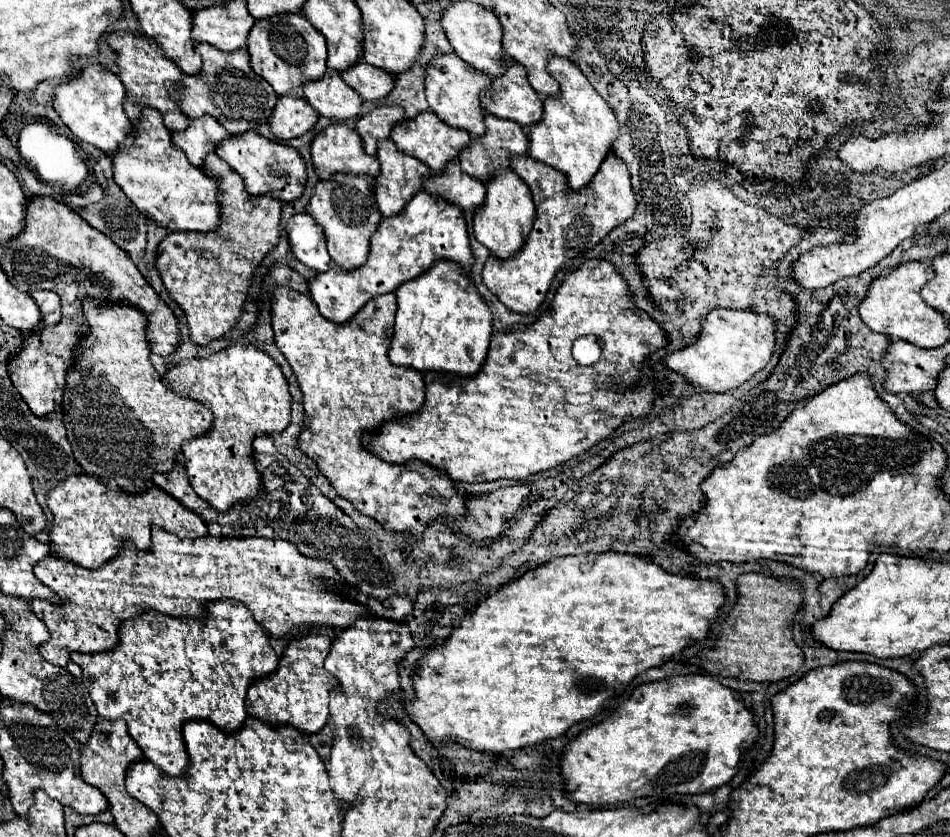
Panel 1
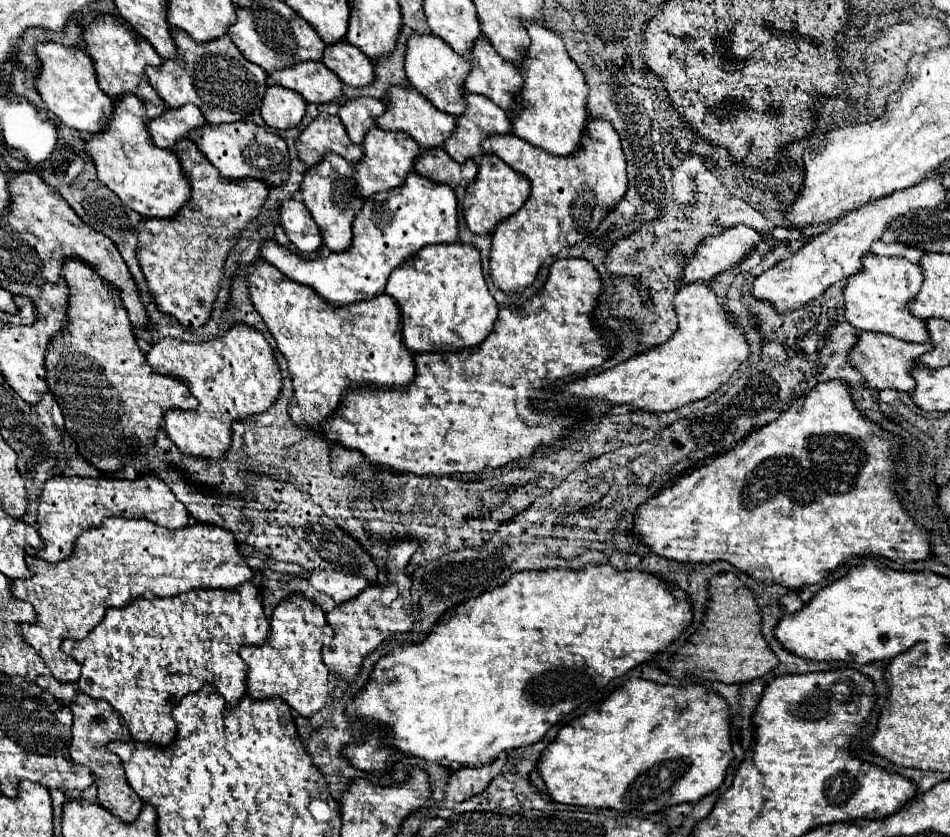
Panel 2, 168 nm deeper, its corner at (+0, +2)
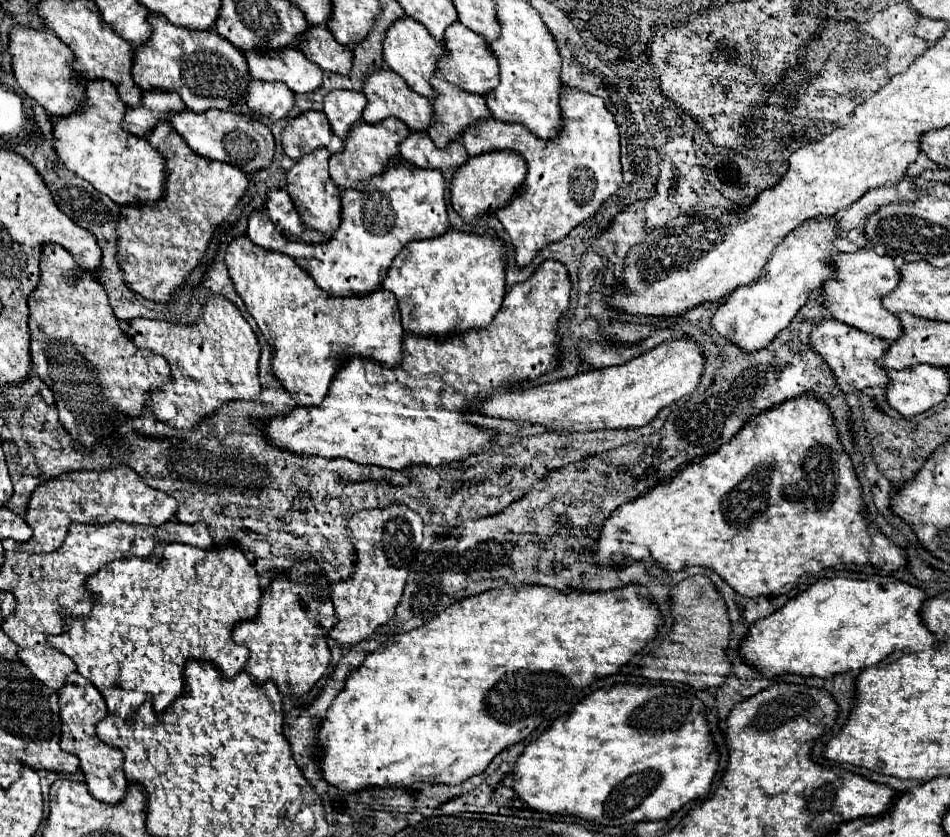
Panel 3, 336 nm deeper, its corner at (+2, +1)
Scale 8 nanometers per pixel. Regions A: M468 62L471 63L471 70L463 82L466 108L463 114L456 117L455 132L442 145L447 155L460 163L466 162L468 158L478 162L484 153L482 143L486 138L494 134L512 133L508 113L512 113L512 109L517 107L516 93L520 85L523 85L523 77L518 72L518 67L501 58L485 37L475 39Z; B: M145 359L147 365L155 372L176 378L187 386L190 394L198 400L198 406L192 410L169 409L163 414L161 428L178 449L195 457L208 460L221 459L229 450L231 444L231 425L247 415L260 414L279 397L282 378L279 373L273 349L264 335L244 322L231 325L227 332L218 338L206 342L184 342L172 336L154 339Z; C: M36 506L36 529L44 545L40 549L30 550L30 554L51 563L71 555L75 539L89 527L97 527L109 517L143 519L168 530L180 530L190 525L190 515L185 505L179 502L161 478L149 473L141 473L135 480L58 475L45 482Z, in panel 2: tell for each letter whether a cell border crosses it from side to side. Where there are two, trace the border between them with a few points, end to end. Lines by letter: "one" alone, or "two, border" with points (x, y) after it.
A: two, border (464, 91), (468, 90), (488, 97), (500, 108), (508, 112)
B: one
C: one

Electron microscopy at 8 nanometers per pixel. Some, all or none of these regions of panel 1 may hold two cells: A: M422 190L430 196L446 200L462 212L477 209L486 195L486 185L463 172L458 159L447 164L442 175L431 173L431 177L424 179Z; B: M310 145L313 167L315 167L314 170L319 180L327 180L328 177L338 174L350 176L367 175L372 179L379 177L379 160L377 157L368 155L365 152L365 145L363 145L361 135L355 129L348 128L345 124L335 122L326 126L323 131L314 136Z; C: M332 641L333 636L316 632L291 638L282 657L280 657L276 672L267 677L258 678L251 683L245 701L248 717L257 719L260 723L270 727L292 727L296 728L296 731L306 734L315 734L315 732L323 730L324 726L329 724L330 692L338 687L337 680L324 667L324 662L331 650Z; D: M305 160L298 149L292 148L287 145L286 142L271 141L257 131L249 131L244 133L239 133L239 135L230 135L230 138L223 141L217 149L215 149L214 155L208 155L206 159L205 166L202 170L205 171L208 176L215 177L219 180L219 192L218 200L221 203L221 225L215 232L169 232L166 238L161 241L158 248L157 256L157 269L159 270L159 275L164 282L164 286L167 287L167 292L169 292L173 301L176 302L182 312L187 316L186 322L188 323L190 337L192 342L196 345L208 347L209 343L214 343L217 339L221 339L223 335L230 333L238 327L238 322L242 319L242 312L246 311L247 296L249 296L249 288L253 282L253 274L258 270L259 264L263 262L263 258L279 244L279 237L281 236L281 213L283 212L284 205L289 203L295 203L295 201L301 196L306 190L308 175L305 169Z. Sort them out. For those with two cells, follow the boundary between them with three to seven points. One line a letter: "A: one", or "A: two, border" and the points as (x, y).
A: one
B: one
C: one
D: two, border (214, 155), (238, 174), (250, 195), (260, 197), (268, 194), (284, 204)

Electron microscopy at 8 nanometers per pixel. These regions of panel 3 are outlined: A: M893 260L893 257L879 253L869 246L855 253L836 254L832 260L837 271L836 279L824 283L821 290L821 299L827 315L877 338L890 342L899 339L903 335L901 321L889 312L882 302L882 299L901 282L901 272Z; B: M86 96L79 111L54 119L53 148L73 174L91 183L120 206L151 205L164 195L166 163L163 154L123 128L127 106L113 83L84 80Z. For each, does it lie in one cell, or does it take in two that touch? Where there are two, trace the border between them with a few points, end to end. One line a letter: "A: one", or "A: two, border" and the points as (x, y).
A: one
B: one

